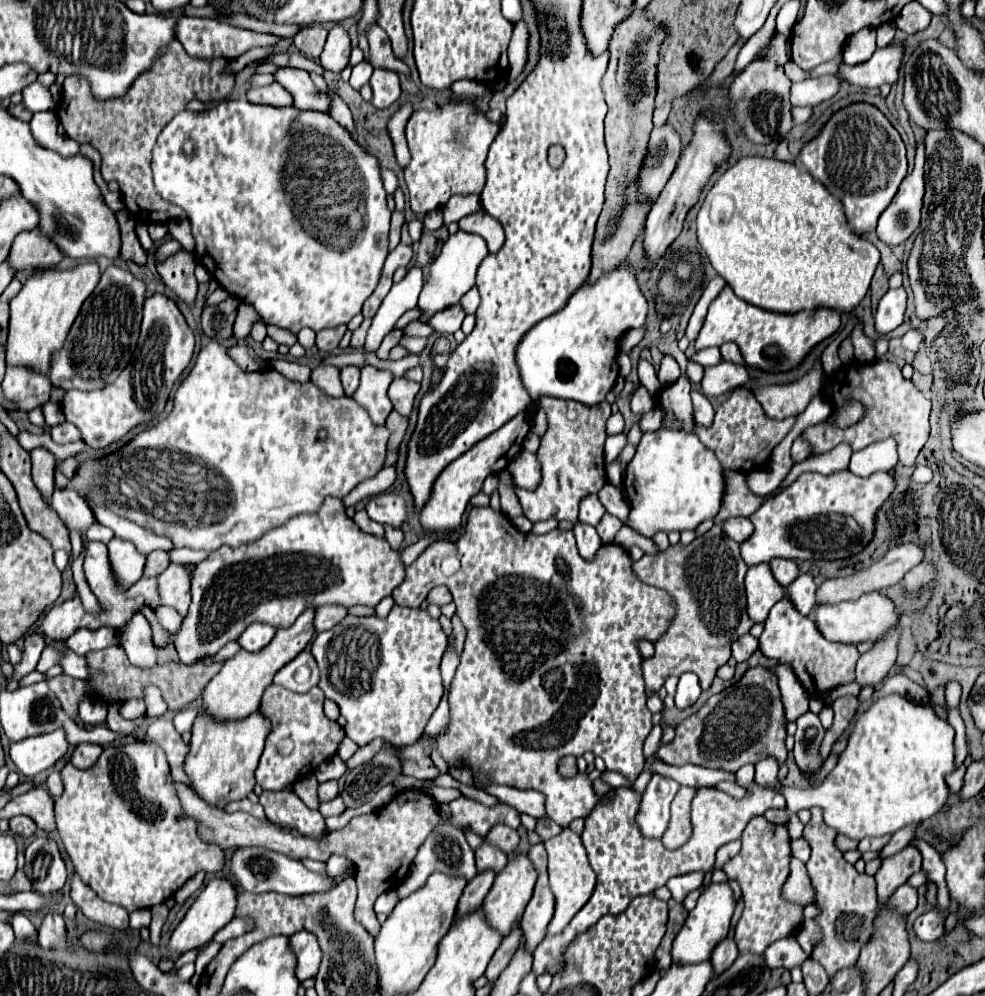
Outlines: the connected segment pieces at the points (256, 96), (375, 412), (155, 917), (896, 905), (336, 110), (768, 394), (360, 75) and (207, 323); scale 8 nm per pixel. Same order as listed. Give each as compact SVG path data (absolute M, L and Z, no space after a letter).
M278 82L264 88L250 88L248 100L254 104L266 104L266 106L292 106L290 94Z
M362 368L362 378L354 394L354 400L368 410L374 424L384 424L388 414L392 412L392 404L386 396L392 380L394 380L394 374L390 370Z
M158 904L152 910L152 919L150 923L150 944L158 946L160 944L160 930L166 922L166 916L168 916L168 906L166 904Z
M908 884L900 886L900 888L892 894L892 898L890 898L892 908L898 910L898 912L902 912L902 914L908 914L910 910L914 910L914 908L916 908L916 902L918 902L916 888L912 888L912 886L908 886Z
M338 98L338 104L334 104L334 108L330 106L330 116L352 136L352 138L356 138L354 136L354 122L352 122L352 114L350 114L350 110L348 110L348 106Z
M816 366L808 376L792 382L787 385L773 385L768 387L755 387L753 393L758 402L762 404L762 410L766 414L766 418L774 418L774 420L784 420L788 416L798 416L804 412L804 408L808 406L808 402L818 394L818 388L820 388L820 382L822 382L822 368Z
M360 62L358 66L354 66L354 68L352 68L349 84L354 89L360 90L362 86L369 83L370 74L372 74L372 68L370 68L366 62Z
M228 296L224 302L216 306L204 306L204 312L202 312L204 334L216 340L232 338L232 326L236 320L238 306L240 306L240 300L234 296Z

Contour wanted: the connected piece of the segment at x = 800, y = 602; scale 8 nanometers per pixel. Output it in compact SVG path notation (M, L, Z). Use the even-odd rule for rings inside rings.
M802 574L798 576L788 588L786 588L786 594L792 602L792 606L802 614L802 616L808 616L812 606L816 604L816 584L814 584L814 578L810 574Z

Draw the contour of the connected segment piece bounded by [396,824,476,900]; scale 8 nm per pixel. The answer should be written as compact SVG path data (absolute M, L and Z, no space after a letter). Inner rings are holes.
M438 824L436 830L432 830L432 834L426 838L426 842L420 846L414 862L412 862L412 868L410 868L410 874L404 878L404 882L396 888L398 892L398 900L406 898L408 894L412 894L414 890L418 890L426 878L432 874L432 872L442 872L442 874L448 874L448 876L462 876L466 880L472 880L476 876L476 864L474 864L474 850L468 846L466 838L464 838L464 832L452 824Z

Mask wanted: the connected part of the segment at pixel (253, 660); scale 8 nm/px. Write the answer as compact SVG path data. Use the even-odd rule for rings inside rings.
M310 608L304 614L298 616L298 620L288 626L288 628L278 628L276 636L272 638L270 646L262 648L260 652L246 652L240 650L234 658L230 658L228 662L224 662L222 670L208 682L208 686L204 688L204 706L202 710L210 712L212 718L220 720L242 720L246 716L250 716L254 710L258 710L260 706L260 698L264 694L264 690L272 684L272 678L276 676L276 672L286 666L290 660L294 660L312 640L312 636L316 634L314 630L314 610Z

